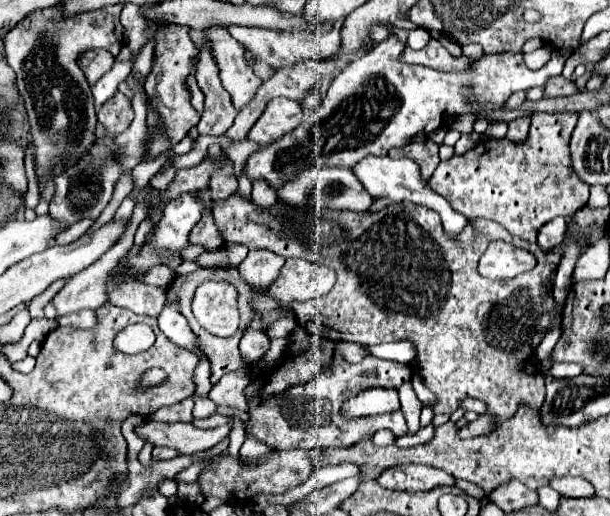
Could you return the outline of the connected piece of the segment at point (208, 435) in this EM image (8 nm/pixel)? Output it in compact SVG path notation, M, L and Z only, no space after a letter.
M145 421L135 427L135 433L153 447L171 447L179 455L197 453L213 447L231 431L231 423L215 429L197 429L191 423L159 423Z

